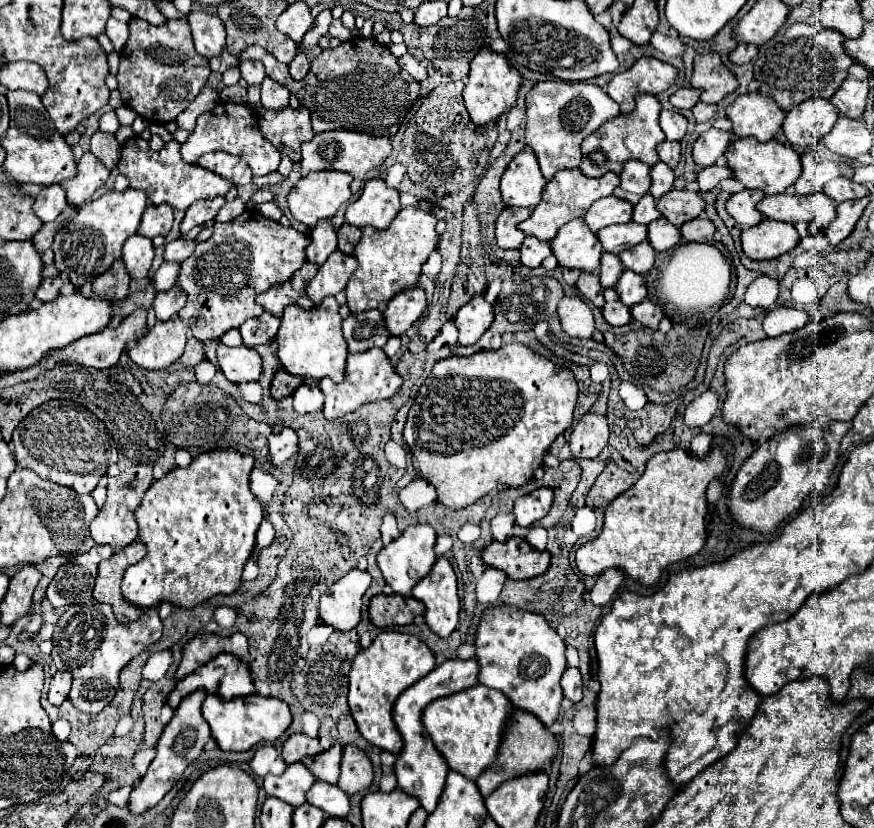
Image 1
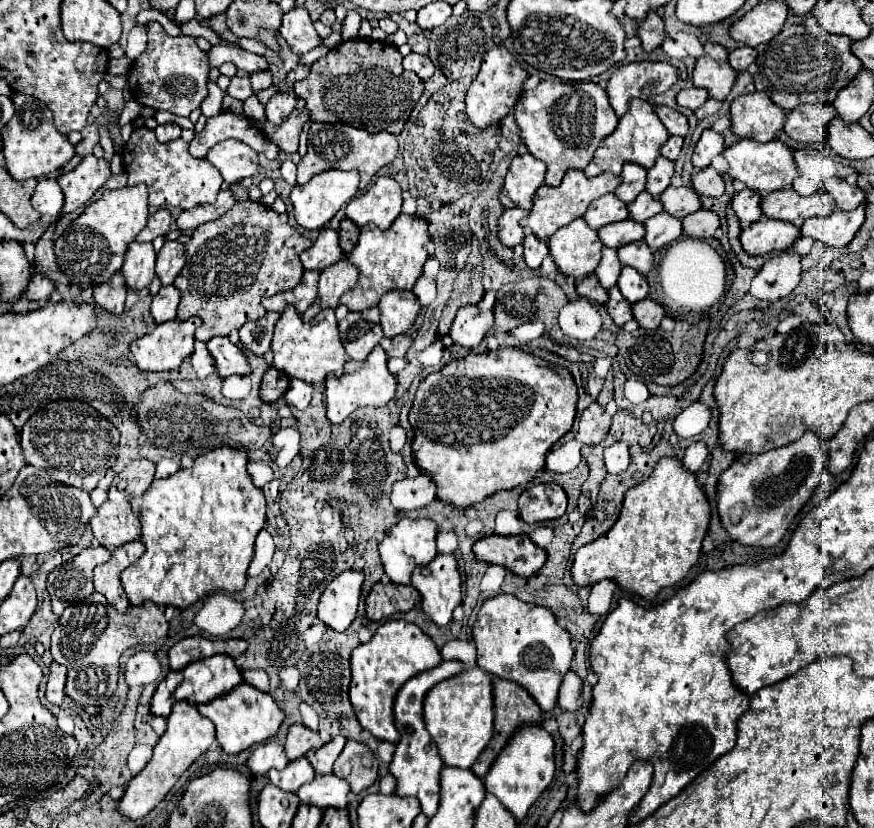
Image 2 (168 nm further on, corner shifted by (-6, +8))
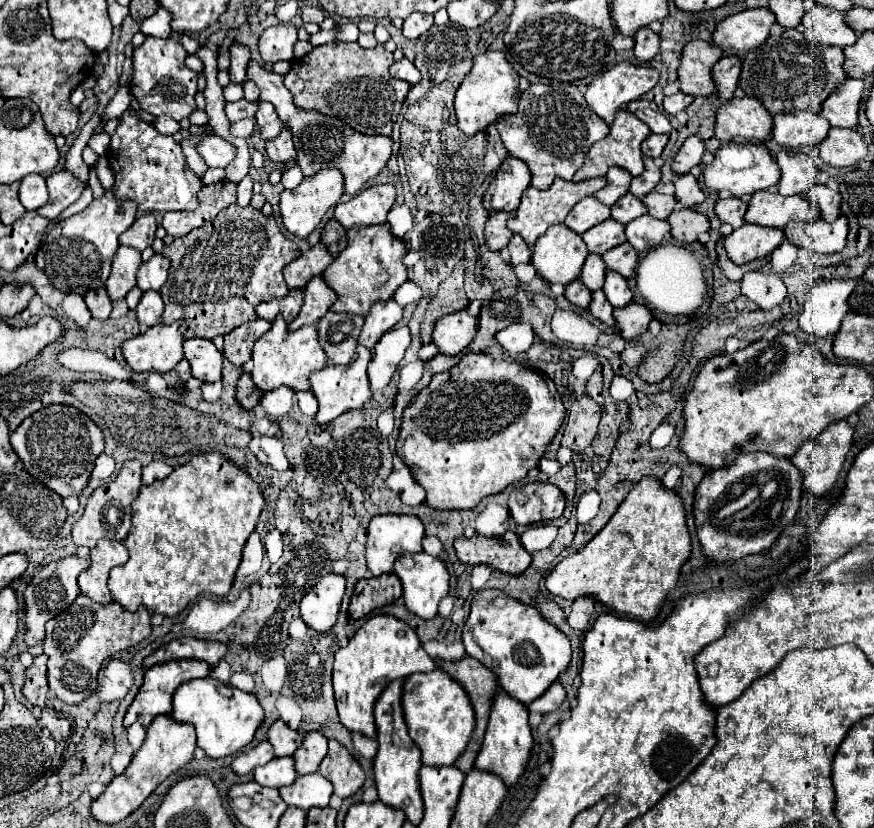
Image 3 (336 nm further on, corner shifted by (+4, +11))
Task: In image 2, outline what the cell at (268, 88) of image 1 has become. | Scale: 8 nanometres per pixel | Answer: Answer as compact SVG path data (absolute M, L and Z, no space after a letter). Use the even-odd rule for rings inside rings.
M277 91L265 105L265 113L267 113L267 119L271 123L281 123L285 117L289 117L289 113L295 109L295 103L297 103L297 97L287 93L287 91Z

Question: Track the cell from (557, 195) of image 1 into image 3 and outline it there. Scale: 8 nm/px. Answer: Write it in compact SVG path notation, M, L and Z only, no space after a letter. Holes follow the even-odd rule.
M557 178L555 182L553 182L553 186L549 188L549 190L545 190L545 192L539 192L537 188L533 188L533 186L529 186L525 192L523 192L523 198L521 198L521 204L519 204L519 208L517 208L517 212L515 212L515 218L513 220L509 220L507 222L507 226L509 226L509 230L513 232L513 234L519 234L529 246L539 238L539 236L543 236L545 232L547 232L547 228L549 226L553 226L553 224L561 224L563 220L565 220L565 216L569 214L569 210L579 202L579 200L583 200L583 198L587 198L587 196L593 196L597 190L601 190L605 186L605 178L591 178L591 180L585 180L585 182L565 182L565 180L561 180L561 178Z

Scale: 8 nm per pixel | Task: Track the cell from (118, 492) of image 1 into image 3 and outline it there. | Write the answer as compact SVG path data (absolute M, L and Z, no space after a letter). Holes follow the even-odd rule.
M129 460L123 464L121 472L113 482L107 482L99 486L87 500L83 516L75 522L71 530L71 538L75 546L87 546L93 548L97 540L107 538L107 540L125 540L129 530L131 530L131 504L139 494L141 486L141 464L137 460Z

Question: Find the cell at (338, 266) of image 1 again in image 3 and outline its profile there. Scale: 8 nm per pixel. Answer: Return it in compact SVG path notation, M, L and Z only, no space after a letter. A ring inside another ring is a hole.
M315 276L315 280L311 280L307 284L307 288L303 290L305 294L305 302L303 308L299 312L299 316L289 324L289 332L305 326L305 324L315 324L319 318L325 316L325 312L329 310L329 306L337 300L335 292L323 282L321 276Z

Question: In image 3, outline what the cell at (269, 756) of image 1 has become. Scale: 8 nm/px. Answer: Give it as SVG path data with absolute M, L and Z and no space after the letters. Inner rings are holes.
M265 740L265 742L259 742L257 746L249 748L247 752L239 754L239 756L233 760L231 768L233 768L233 772L235 772L235 774L243 776L243 774L253 772L253 768L267 764L267 762L269 762L269 760L273 760L273 758L275 758L273 748L271 748L271 744Z

